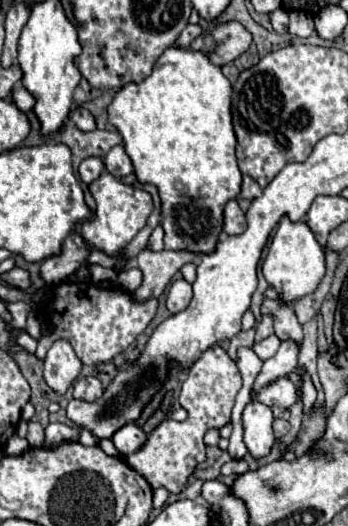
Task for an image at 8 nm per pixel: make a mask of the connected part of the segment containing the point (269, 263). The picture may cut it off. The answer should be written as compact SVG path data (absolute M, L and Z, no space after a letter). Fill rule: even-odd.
M289 216L281 218L263 262L263 276L285 302L295 302L317 288L317 284L325 276L325 252L315 240L315 234L307 226L307 222L291 222Z

